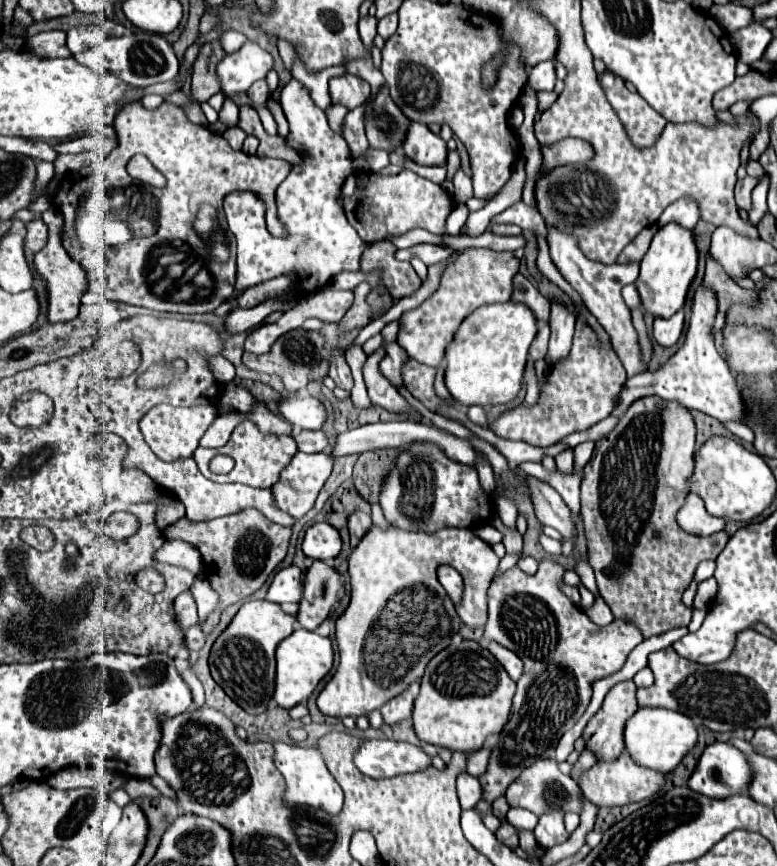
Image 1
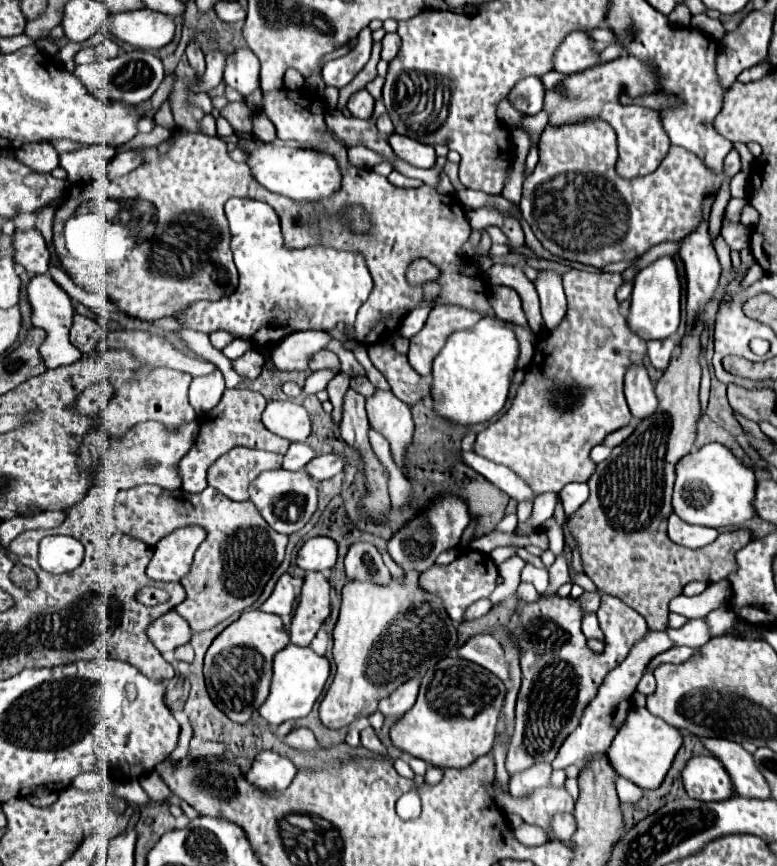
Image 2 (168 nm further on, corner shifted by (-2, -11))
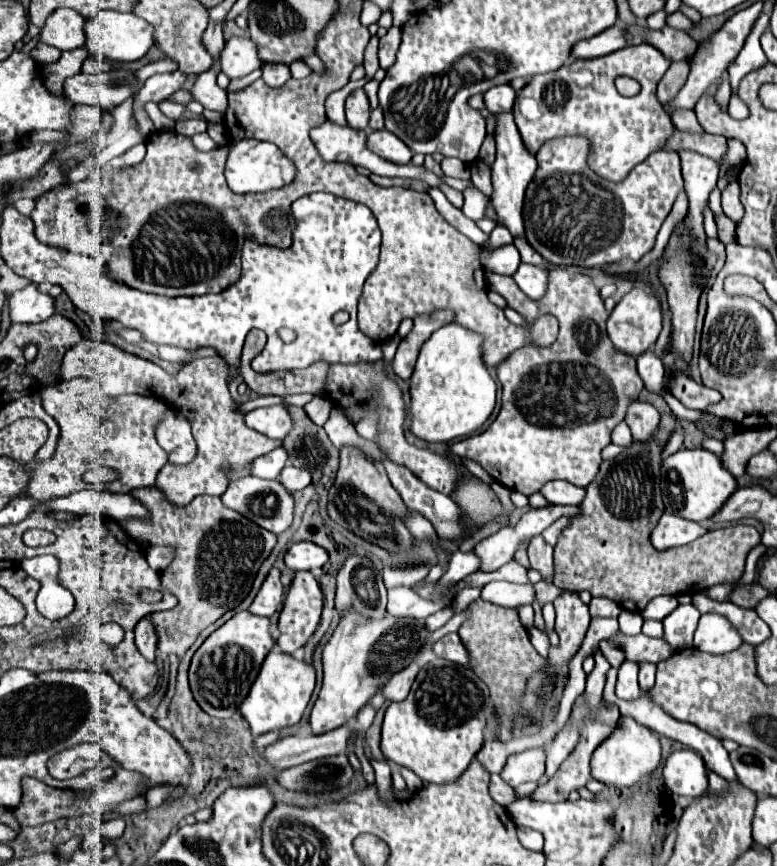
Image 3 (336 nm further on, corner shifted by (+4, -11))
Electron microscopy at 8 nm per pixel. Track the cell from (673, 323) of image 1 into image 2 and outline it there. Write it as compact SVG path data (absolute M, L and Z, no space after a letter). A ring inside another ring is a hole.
M663 338L663 340L649 340L647 342L647 354L649 360L655 368L665 370L669 366L671 354L675 350L675 340L673 338Z

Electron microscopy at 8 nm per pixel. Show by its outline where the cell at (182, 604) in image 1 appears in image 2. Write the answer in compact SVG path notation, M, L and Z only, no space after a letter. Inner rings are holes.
M171 610L149 626L147 636L159 648L162 656L171 663L175 659L176 648L187 644L193 632L191 626L175 610Z

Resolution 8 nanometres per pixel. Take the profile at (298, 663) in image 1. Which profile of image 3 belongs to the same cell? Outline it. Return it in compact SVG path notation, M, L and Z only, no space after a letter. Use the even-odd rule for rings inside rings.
M273 650L267 654L257 680L253 682L247 698L239 706L239 712L249 722L253 736L259 736L271 730L281 730L301 720L311 700L313 688L315 688L315 670L311 664L295 660L289 654L283 654L279 650Z

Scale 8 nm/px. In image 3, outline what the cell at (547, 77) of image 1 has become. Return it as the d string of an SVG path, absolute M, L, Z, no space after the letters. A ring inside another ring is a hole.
M503 84L503 86L493 86L489 88L485 94L483 94L483 102L485 102L485 108L493 114L497 112L511 112L513 110L513 104L515 104L515 96L517 92Z

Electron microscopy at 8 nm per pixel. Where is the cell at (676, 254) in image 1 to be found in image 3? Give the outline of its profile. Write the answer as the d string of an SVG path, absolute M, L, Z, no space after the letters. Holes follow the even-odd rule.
M631 290L627 292L621 302L613 308L607 320L607 336L617 352L629 354L629 356L639 356L653 348L655 340L659 338L661 332L661 304L653 292L645 290Z

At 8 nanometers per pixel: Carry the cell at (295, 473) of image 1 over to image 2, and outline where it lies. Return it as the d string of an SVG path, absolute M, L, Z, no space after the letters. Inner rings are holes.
M271 470L253 480L253 486L249 486L249 498L273 530L293 534L301 530L317 510L317 482L303 470Z

